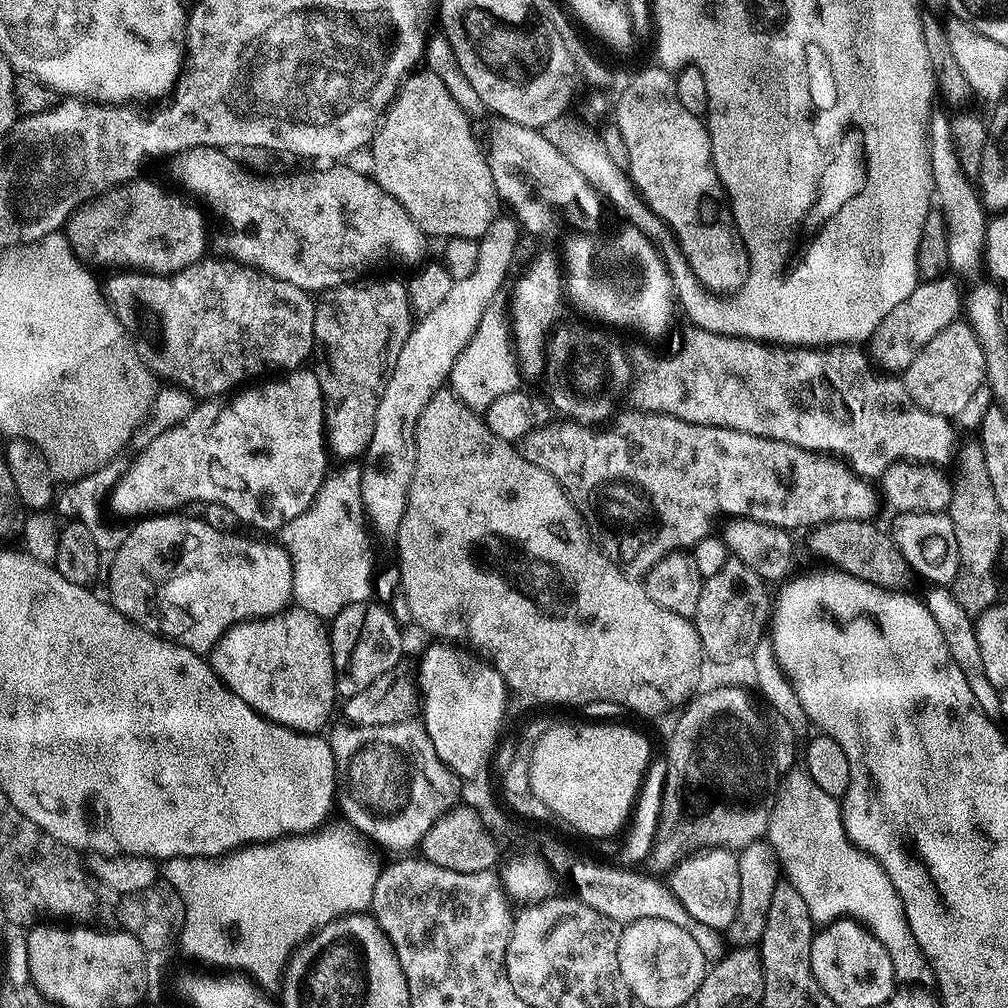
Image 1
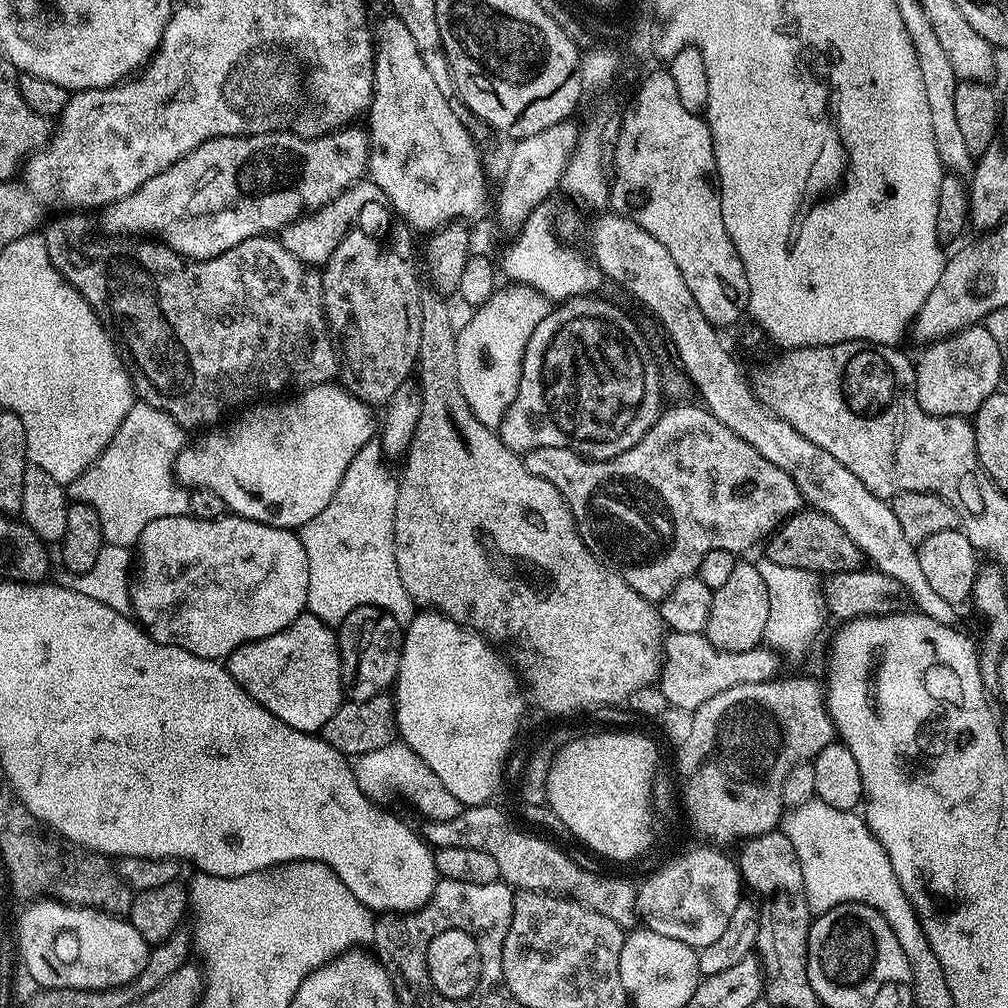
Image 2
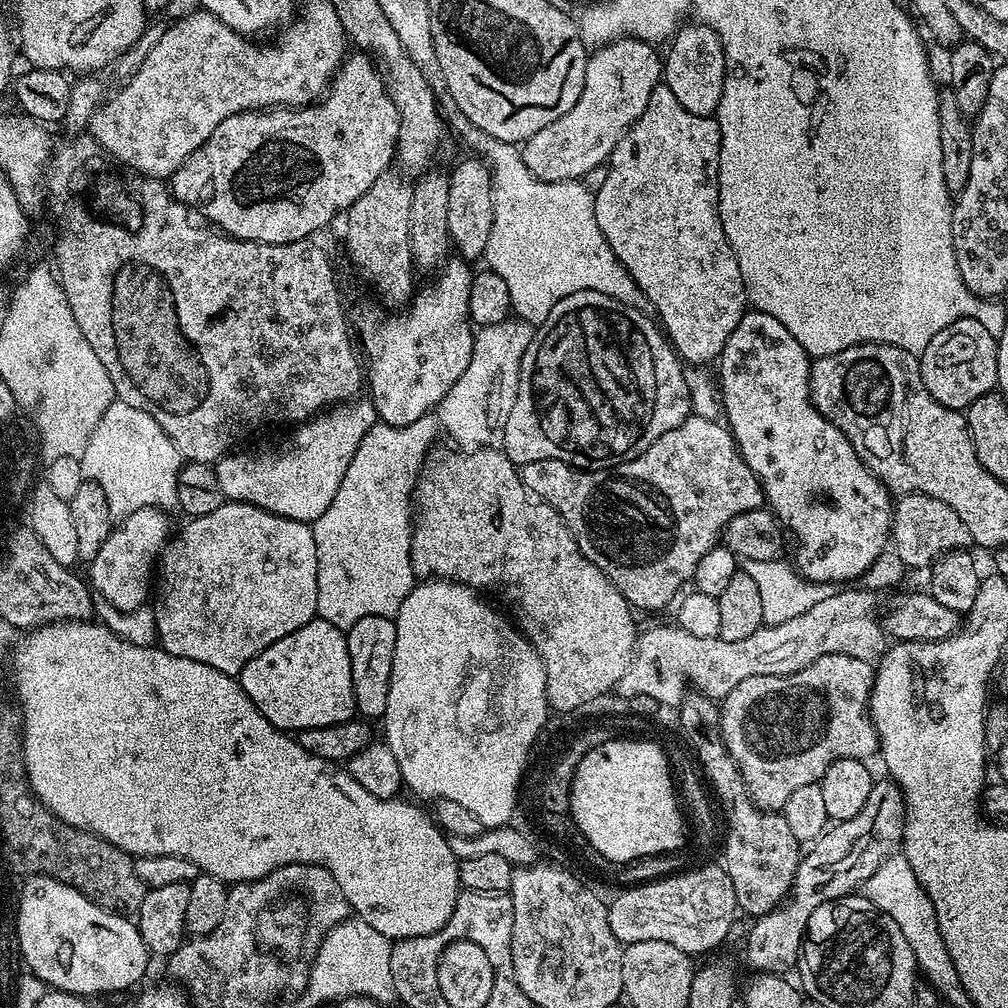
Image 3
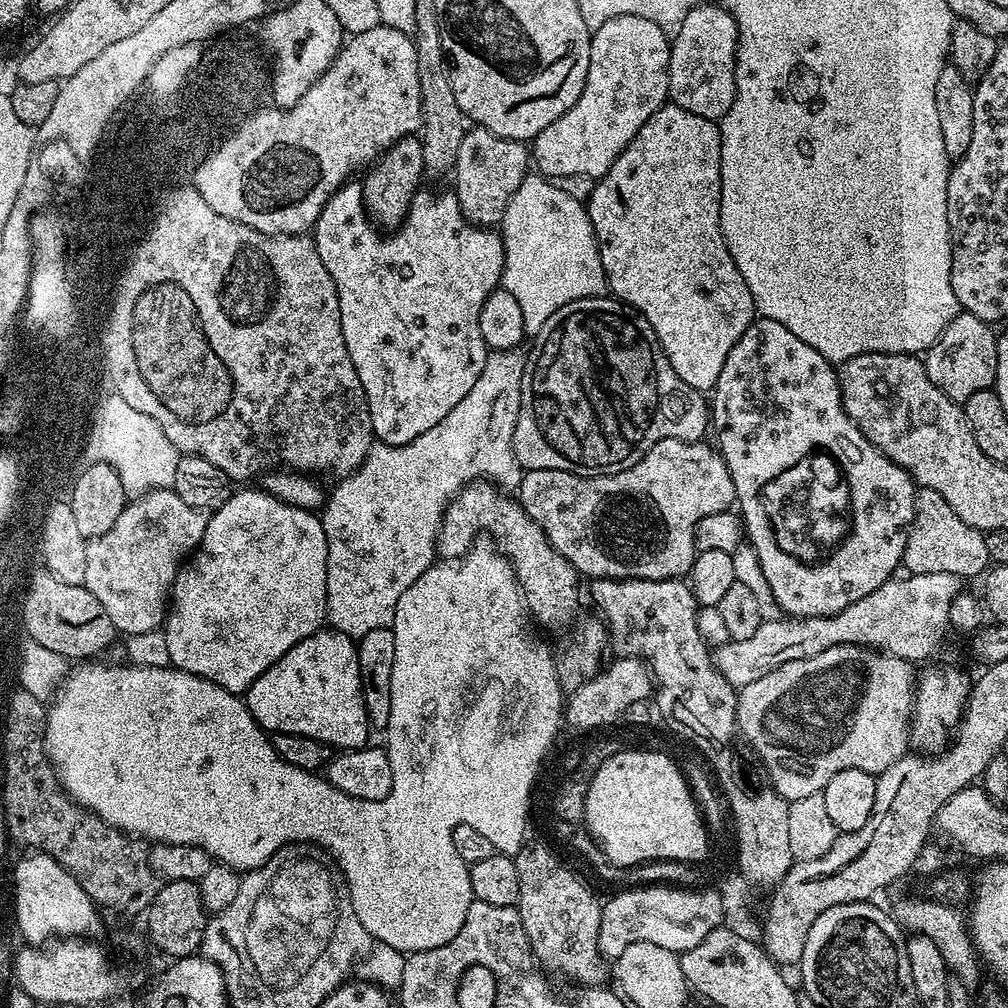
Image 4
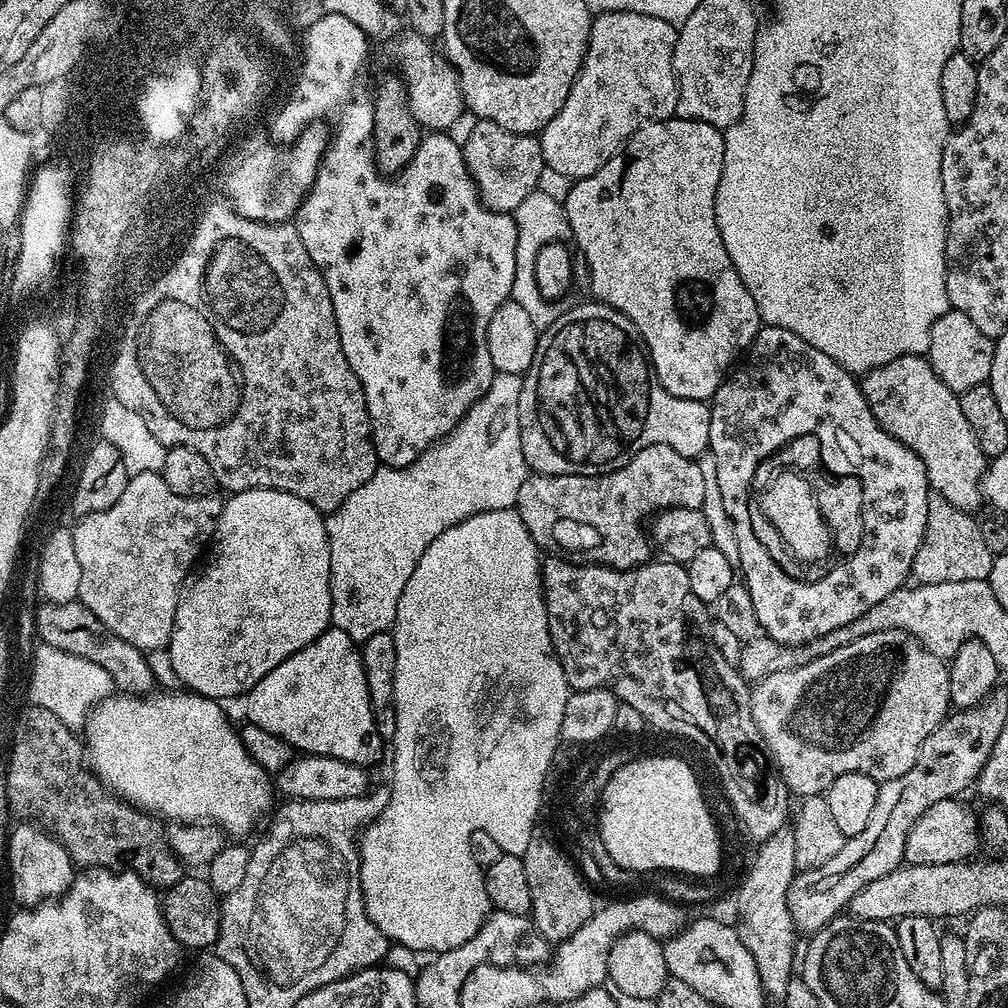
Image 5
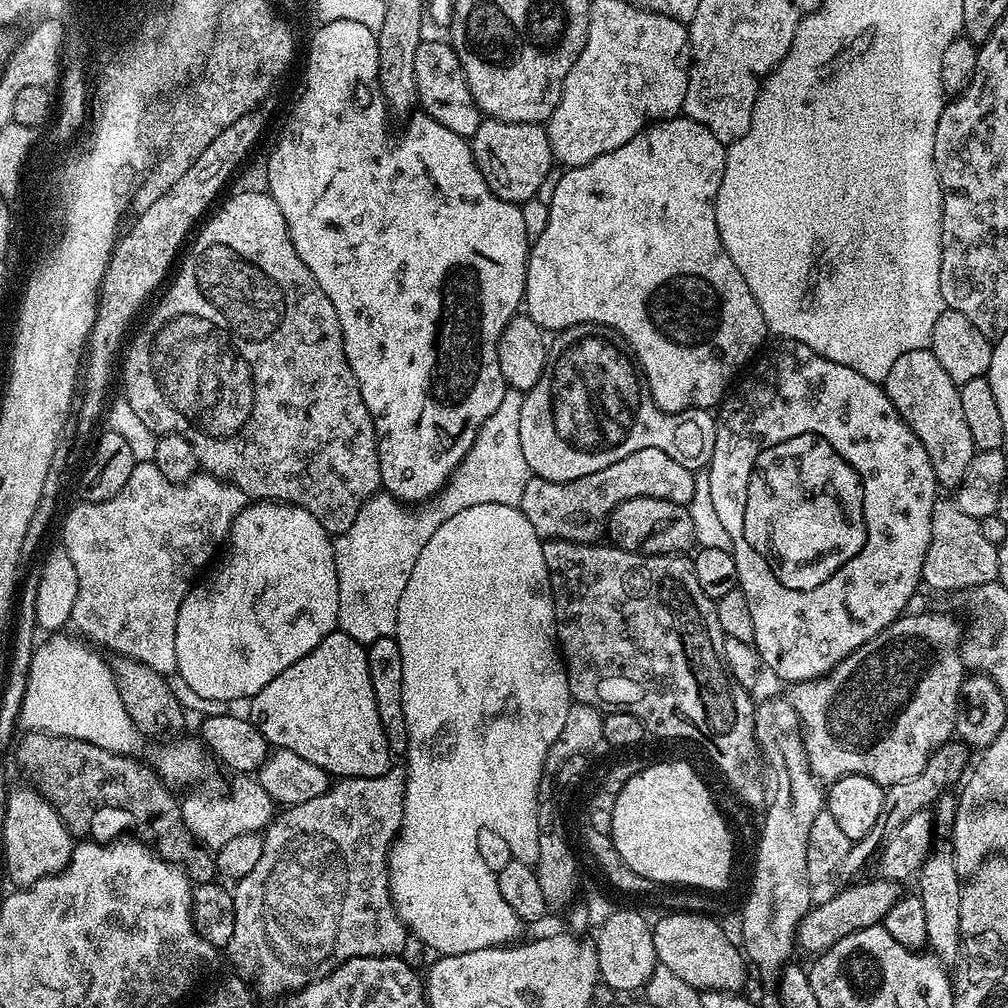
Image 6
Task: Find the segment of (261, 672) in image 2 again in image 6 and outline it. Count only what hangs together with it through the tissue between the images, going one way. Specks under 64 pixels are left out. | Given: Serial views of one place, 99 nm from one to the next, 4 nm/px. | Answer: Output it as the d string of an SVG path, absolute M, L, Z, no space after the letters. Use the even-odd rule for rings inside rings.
M332 632L306 658L298 658L294 666L286 666L274 682L266 682L258 694L251 697L250 719L273 749L285 748L306 762L314 762L332 778L378 778L394 764L394 753L388 749L388 739L378 722L378 706L374 702L374 686L370 682L368 650L350 634Z

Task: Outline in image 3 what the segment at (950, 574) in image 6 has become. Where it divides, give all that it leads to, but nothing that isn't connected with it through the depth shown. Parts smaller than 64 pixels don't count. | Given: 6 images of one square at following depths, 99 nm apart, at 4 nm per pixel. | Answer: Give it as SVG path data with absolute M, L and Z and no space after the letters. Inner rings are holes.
M910 492L901 495L895 501L890 540L908 570L914 568L928 570L946 553L967 549L972 544L972 535L970 530L966 530L966 522L962 522L962 518L958 518L958 514L954 514L954 510L946 506L946 502L938 502L938 498L930 498L921 492Z

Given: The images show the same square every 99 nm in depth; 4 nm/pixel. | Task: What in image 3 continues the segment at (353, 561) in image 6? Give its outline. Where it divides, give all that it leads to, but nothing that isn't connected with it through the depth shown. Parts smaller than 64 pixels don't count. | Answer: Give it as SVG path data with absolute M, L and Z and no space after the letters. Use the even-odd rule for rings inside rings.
M509 318L494 326L480 328L472 338L470 362L452 387L448 397L435 409L434 417L453 440L464 450L486 448L503 441L506 418L514 410L518 398L518 382L522 358L534 335L533 325L519 318ZM431 415L423 416L418 422L412 422L410 426L401 428L377 422L364 435L358 450L354 450L354 458L350 466L346 466L342 486L338 486L338 494L334 494L334 502L326 506L326 514L311 521L314 546L318 550L316 611L319 619L347 630L362 618L371 616L392 618L412 592L418 577L408 556L408 552L412 549L414 527L414 520L410 515L410 497L416 487L420 469L429 455L428 447L432 444L432 435L436 432L436 424L432 419Z

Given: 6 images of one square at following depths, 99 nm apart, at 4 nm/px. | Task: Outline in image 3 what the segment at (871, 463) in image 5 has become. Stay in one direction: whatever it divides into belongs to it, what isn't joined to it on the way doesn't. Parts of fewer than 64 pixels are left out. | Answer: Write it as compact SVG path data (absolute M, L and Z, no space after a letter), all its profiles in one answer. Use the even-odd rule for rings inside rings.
M748 310L745 311L744 317L738 322L738 326L734 326L734 334L730 334L730 338L726 338L726 346L722 346L718 357L719 364L721 386L718 392L722 397L723 415L725 417L728 415L728 420L726 419L727 427L736 440L736 445L745 462L749 464L750 470L759 480L767 507L774 513L777 521L788 520L789 526L796 531L796 536L800 539L800 549L796 552L796 560L794 559L799 574L807 581L829 585L830 580L846 580L858 573L858 575L866 573L889 547L894 513L894 496L890 489L867 468L861 460L860 454L854 450L854 446L846 438L846 434L842 434L840 427L832 423L827 416L822 415L812 405L812 387L810 386L812 360L807 350L800 345L798 338L794 338L794 334L790 334L790 330L786 330L786 326L782 326L782 322L778 322L778 318L770 318L770 314L765 312Z

